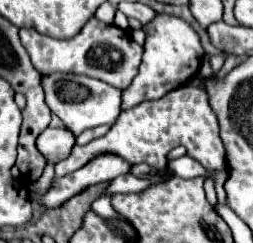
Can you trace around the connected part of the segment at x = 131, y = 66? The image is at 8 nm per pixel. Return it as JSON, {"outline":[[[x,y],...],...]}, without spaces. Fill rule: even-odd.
{"outline":[[[92,17],[84,25],[84,29],[74,39],[68,39],[68,41],[44,37],[32,29],[20,29],[20,39],[22,39],[22,45],[26,47],[26,51],[30,53],[32,65],[42,75],[50,75],[54,71],[76,73],[76,75],[96,77],[100,81],[126,89],[132,83],[132,79],[136,77],[138,65],[142,61],[142,47],[130,37],[128,31],[122,31],[116,25],[108,25],[96,17]]]}

